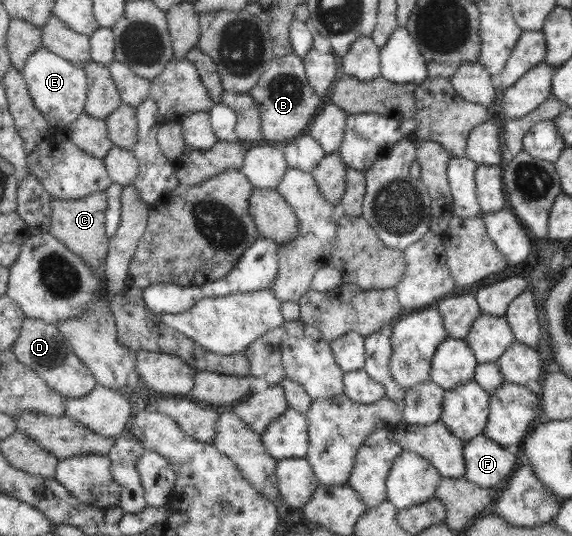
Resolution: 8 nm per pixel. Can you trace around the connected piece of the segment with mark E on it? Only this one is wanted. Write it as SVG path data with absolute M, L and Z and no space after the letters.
M42 45L28 57L21 73L25 78L34 106L48 120L49 126L65 127L85 112L88 84L85 69L82 67L76 67L63 56L48 51L48 48Z

